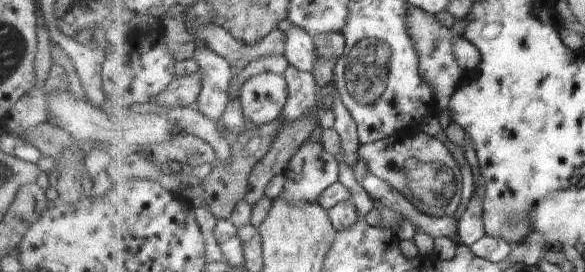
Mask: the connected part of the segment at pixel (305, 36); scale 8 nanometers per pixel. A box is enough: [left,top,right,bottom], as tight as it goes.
[285,26,320,72]

